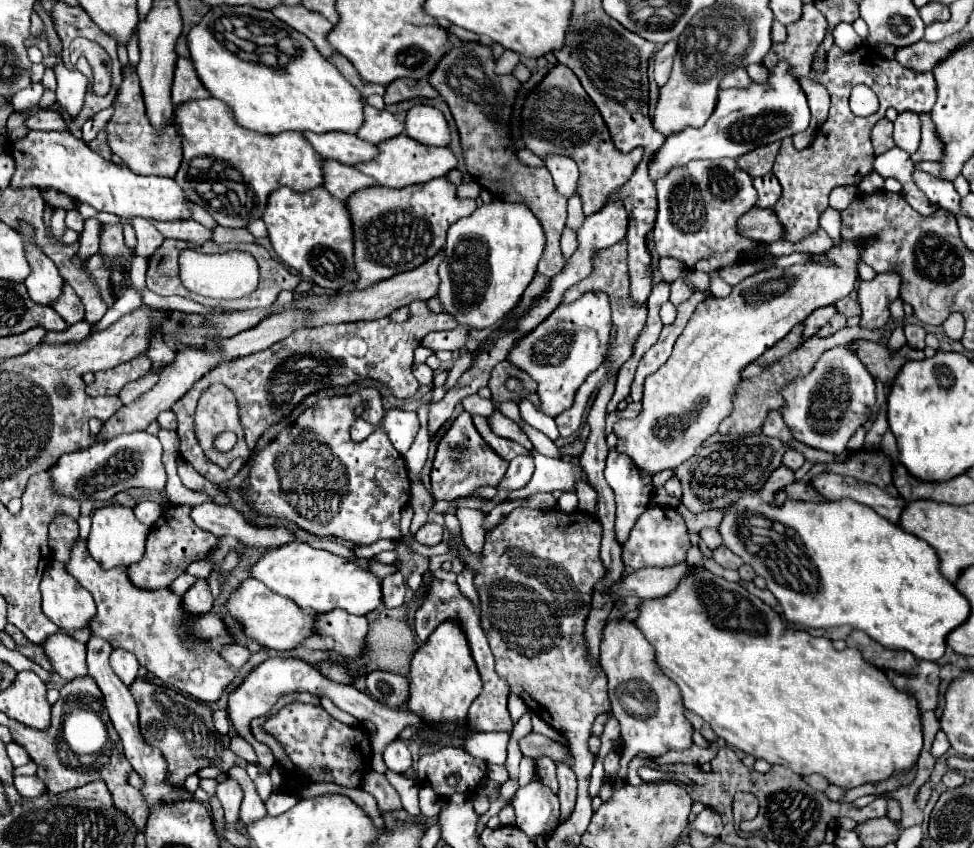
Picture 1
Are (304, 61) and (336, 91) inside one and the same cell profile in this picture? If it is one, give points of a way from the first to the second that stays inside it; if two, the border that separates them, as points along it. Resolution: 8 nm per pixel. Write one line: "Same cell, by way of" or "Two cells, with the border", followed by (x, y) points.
Same cell, by way of (315, 90)

